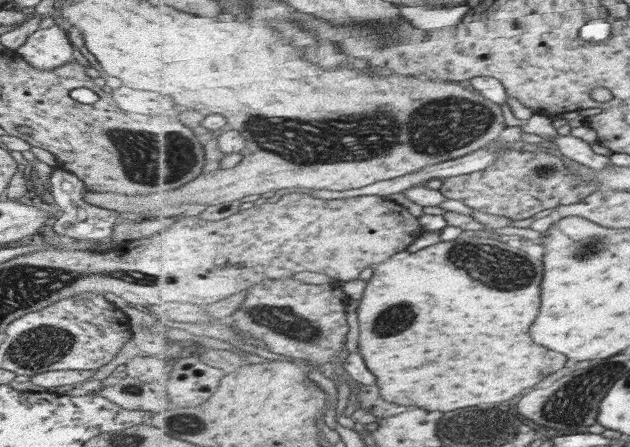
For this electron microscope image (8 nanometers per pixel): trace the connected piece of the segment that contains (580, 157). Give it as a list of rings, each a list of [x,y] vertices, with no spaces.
[[[572,134],[559,135],[554,143],[564,156],[577,163],[583,163],[583,165],[589,165],[595,169],[605,169],[605,167],[612,165],[609,157],[595,153],[589,143],[574,137]]]

